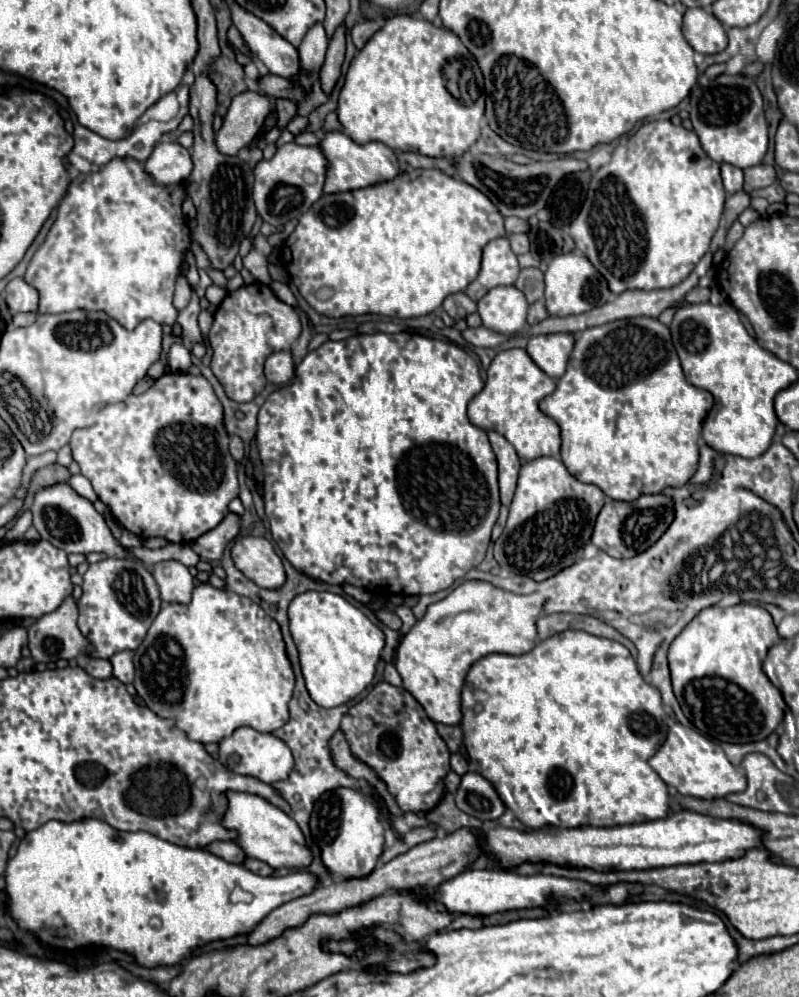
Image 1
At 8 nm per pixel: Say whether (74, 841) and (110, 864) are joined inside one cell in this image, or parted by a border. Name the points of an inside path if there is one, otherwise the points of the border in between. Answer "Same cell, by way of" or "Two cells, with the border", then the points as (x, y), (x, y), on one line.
Same cell, by way of (94, 854)

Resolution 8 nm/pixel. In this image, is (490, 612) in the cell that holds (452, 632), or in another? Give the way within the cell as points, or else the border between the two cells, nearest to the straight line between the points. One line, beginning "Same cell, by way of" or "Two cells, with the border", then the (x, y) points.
Same cell, by way of (471, 618)

